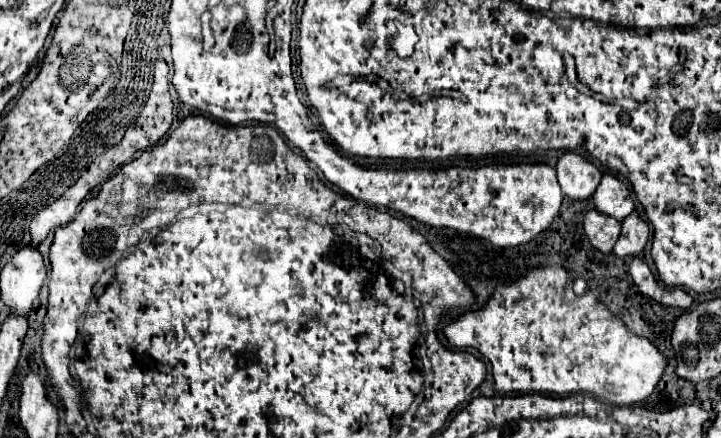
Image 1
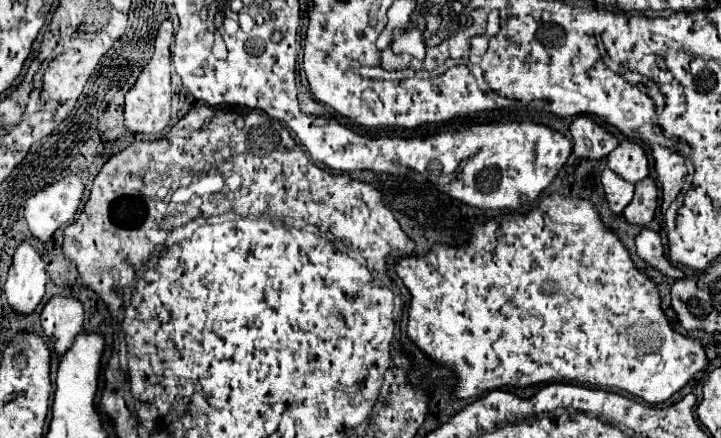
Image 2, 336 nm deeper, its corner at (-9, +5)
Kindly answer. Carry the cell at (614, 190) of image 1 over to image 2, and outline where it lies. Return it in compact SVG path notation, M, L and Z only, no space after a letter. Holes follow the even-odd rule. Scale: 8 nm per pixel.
M629 141L619 143L619 147L609 153L607 167L611 171L615 171L621 179L625 179L627 183L633 183L633 185L643 181L649 175L647 157L645 157L643 149L637 143L629 143Z

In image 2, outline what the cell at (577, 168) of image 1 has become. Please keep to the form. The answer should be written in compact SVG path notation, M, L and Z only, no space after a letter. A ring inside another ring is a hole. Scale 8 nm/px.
M589 117L575 119L569 131L573 139L573 153L583 159L605 159L619 145L609 131L599 127Z

